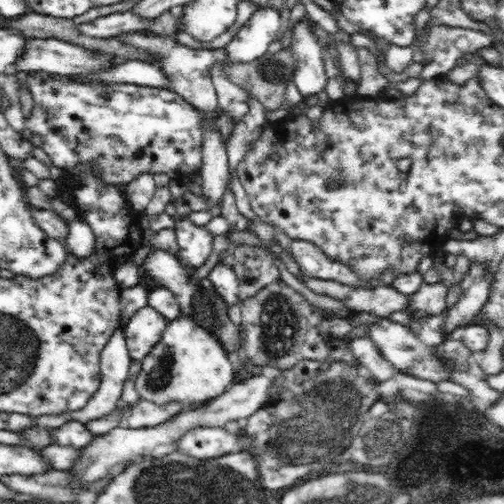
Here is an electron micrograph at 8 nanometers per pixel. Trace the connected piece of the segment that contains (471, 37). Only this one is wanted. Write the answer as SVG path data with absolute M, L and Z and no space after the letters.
M444 24L433 25L427 37L427 50L433 58L423 65L419 78L409 78L407 81L391 82L384 91L398 89L404 95L411 96L420 86L423 79L432 78L444 71L452 70L458 64L458 59L468 52L474 53L480 48L491 45L491 38L480 30L452 27Z

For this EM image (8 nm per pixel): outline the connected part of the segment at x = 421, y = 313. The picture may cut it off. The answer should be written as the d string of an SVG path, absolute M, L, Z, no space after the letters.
M444 281L424 283L418 292L410 295L408 310L404 310L418 323L424 324L427 317L440 314L446 308L449 286Z

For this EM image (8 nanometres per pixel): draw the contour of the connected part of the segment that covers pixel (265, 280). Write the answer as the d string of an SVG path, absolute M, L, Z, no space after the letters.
M239 244L233 248L240 298L250 297L270 283L282 281L272 255L260 246Z

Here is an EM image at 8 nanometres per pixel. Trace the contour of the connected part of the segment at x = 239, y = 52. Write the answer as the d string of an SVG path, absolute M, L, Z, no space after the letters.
M260 6L225 47L230 64L244 64L260 58L280 32L280 12Z

